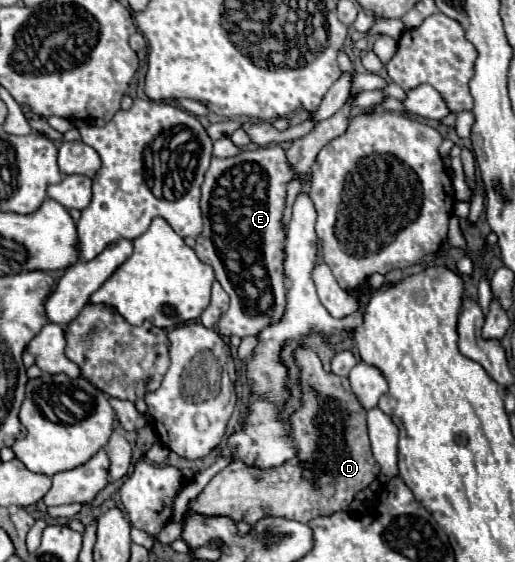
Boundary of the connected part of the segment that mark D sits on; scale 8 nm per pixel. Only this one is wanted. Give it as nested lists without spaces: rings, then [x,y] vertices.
[[[300,342],[294,360],[302,368],[304,386],[304,406],[290,416],[292,436],[300,450],[298,456],[270,472],[258,472],[258,468],[246,468],[246,464],[228,464],[190,500],[180,520],[172,520],[162,528],[158,534],[160,544],[170,546],[182,538],[190,510],[202,516],[228,516],[236,524],[242,520],[254,524],[266,516],[282,516],[308,524],[312,518],[346,510],[354,496],[378,478],[380,468],[370,452],[366,410],[356,400],[348,378],[326,374],[318,356],[304,342]]]

